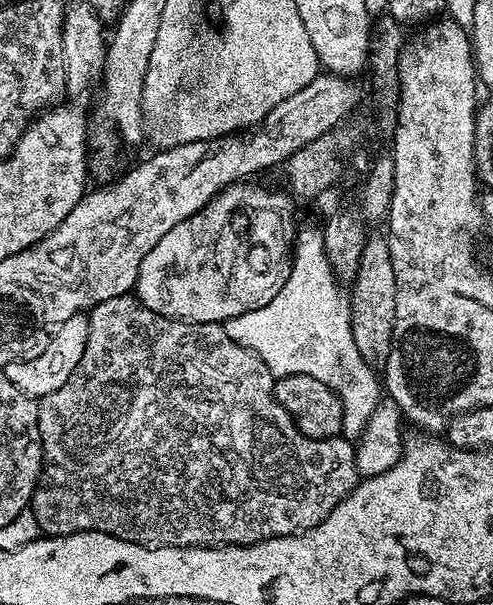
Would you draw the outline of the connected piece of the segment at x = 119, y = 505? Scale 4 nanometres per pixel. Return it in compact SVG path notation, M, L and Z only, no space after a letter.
M124 294L111 300L103 300L103 304L93 307L87 314L89 320L89 331L87 332L87 346L83 348L83 357L79 359L79 364L75 364L75 372L67 376L67 384L63 388L55 388L47 397L40 399L37 411L39 412L39 436L41 437L41 447L45 453L45 465L41 472L41 480L37 484L37 490L33 494L31 509L35 520L39 524L42 535L52 536L55 534L78 534L79 532L103 532L116 538L122 538L128 542L138 542L141 546L250 546L256 542L266 542L275 536L287 536L288 534L298 534L304 530L315 528L333 511L335 504L339 504L348 496L359 481L357 473L357 452L352 441L348 442L345 436L335 438L324 438L315 440L311 436L303 436L299 428L291 420L291 416L279 404L279 400L273 391L275 381L273 373L267 368L265 359L258 356L255 350L248 350L242 343L233 339L231 334L225 331L224 325L219 322L180 322L177 318L164 318L155 312L147 309L136 297Z

